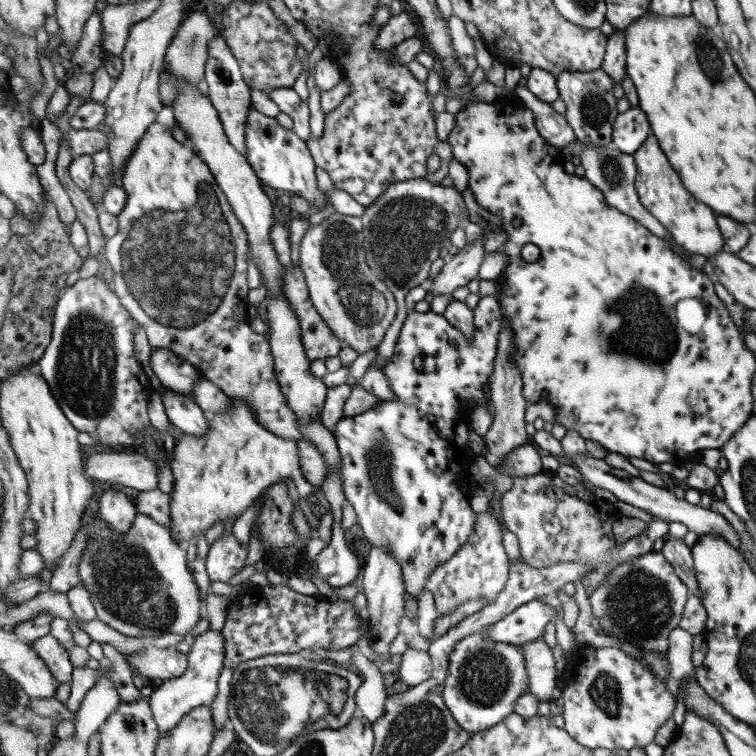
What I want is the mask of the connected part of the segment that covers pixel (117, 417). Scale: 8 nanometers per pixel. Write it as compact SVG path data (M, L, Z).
M93 275L90 278L78 279L74 284L68 286L63 293L62 297L57 301L55 305L55 318L54 328L52 332L52 341L46 348L45 354L37 362L40 366L40 374L49 383L51 390L54 391L55 398L58 399L59 406L62 407L63 412L70 418L70 421L74 423L74 427L79 432L87 432L90 436L98 436L100 442L105 448L115 448L115 446L123 446L123 448L136 448L136 443L141 440L139 432L146 430L147 426L151 424L149 421L149 402L151 402L151 394L156 390L151 387L149 378L143 370L143 366L137 360L137 352L135 352L135 327L140 326L139 322L132 318L131 314L127 312L127 308L123 306L120 296L115 292L113 284L110 285L103 277L96 277Z

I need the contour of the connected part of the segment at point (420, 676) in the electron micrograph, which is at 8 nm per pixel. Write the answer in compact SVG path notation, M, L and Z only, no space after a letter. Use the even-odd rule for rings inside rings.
M406 646L397 674L399 680L403 681L408 688L419 688L419 684L423 684L433 677L432 656L428 651L409 649Z

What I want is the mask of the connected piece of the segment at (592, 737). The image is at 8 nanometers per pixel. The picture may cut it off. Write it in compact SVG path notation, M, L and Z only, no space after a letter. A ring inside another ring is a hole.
M582 646L581 650L572 656L571 663L566 666L560 681L564 685L563 693L560 695L565 705L562 714L566 724L564 728L572 738L577 739L577 742L592 749L633 750L637 746L645 748L655 740L659 728L673 716L677 708L676 696L669 692L669 688L659 681L649 668L619 648Z

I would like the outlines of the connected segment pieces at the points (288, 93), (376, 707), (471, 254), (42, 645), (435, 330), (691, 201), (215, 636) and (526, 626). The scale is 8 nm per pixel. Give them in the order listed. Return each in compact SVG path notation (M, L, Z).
M292 88L273 89L268 94L279 106L283 113L294 118L293 130L307 143L314 146L309 126L309 104L301 100L301 96Z
M355 645L353 650L353 666L364 678L363 685L357 691L358 713L364 715L372 724L379 722L381 716L385 716L386 704L389 696L385 692L383 684L383 672L379 670L379 664L371 662L367 654Z
M483 237L464 246L453 259L448 260L442 271L435 275L427 291L435 295L453 294L459 286L467 286L471 280L479 276L479 268L485 260Z
M52 634L40 638L34 645L38 656L49 666L49 670L51 670L55 681L59 684L71 683L73 662L69 658L67 648Z
M497 295L483 296L474 309L474 337L460 336L459 330L443 315L435 314L435 312L427 311L424 314L413 311L408 314L404 320L399 336L396 340L394 353L388 359L387 364L383 365L383 369L389 379L391 390L397 395L398 399L383 400L371 410L363 414L355 416L344 416L337 425L336 437L338 440L339 451L341 451L342 462L342 480L344 485L344 493L346 494L347 502L351 503L358 514L359 525L362 527L362 534L365 536L367 545L384 546L390 550L390 553L401 563L403 569L404 583L406 592L414 594L419 598L423 594L428 578L432 576L432 572L438 566L446 564L450 558L455 556L455 553L461 550L469 541L476 531L478 524L478 516L475 510L471 508L470 494L464 491L462 482L464 478L469 478L471 474L471 465L474 461L473 450L470 441L470 426L469 417L467 416L466 402L475 400L481 402L487 398L487 394L483 392L485 386L489 386L494 376L496 367L496 358L498 355L499 335L502 333L502 324L504 322L503 313L501 313L501 304Z
M653 133L643 141L634 157L638 166L636 188L641 203L649 210L649 213L666 226L669 234L675 238L675 243L683 247L685 251L707 258L722 251L726 243L718 225L718 215L707 204L695 198L694 194L683 185L679 172L675 171L670 159L663 152L659 139Z
M207 629L192 640L191 652L188 655L189 667L187 673L164 683L150 696L151 710L154 711L155 722L159 724L159 736L165 738L171 730L179 725L183 718L195 708L211 705L219 691L219 676L223 670L225 655L227 655L226 636L223 630Z
M539 599L519 605L499 622L490 625L486 634L495 642L519 644L542 639L545 626L557 620L557 612Z

